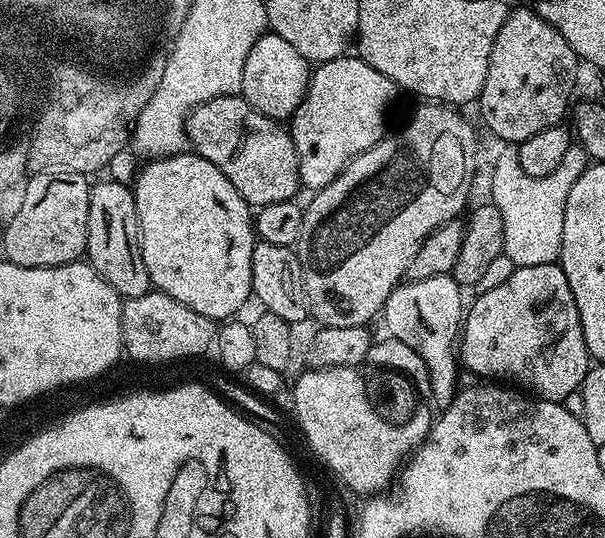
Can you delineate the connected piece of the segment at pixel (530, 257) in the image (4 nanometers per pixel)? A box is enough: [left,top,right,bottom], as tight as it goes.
[490,141,588,267]

